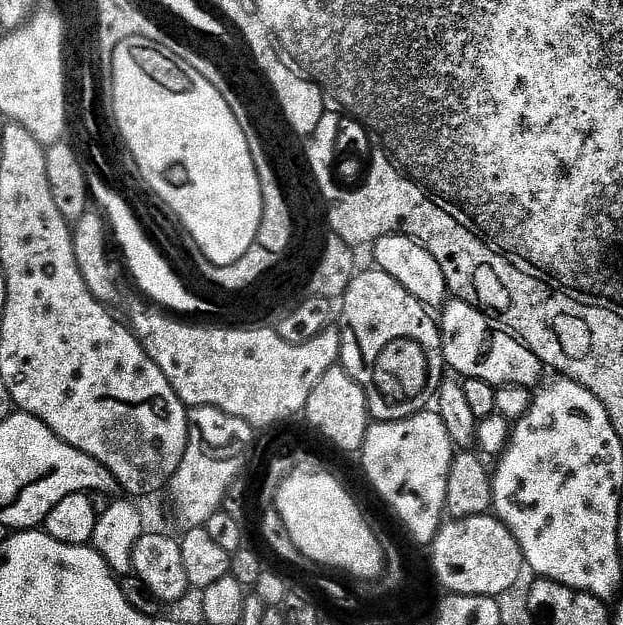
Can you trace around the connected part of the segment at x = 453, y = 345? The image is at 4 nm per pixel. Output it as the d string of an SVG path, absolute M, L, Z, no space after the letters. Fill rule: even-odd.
M466 298L453 299L442 308L443 319L441 315L444 364L457 370L463 379L481 379L496 389L504 387L506 383L538 388L541 383L539 374L545 371L545 367L522 339L507 329L491 332L490 314L484 313L474 302L466 303L463 300Z

